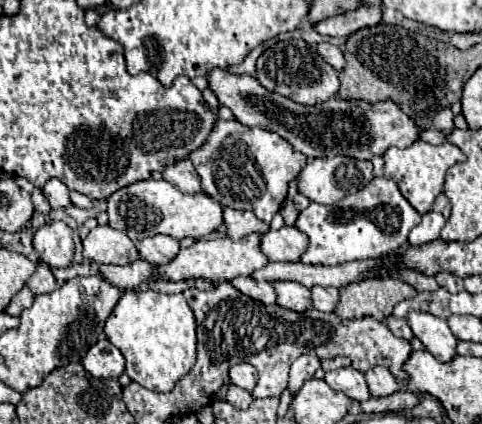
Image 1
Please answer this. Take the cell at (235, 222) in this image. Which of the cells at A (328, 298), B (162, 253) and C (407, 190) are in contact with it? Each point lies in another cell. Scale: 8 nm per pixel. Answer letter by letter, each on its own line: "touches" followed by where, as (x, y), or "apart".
A: apart
B: apart
C: apart

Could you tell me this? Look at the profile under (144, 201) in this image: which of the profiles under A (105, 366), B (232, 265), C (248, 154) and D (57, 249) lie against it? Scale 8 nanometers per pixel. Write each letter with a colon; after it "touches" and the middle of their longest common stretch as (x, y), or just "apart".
A: apart
B: touches (203, 238)
C: touches (213, 198)
D: apart

